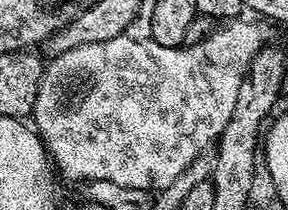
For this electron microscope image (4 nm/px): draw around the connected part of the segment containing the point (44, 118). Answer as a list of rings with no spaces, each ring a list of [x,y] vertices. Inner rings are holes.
[[[228,21],[223,25],[217,26],[211,34],[205,36],[201,43],[189,43],[187,45],[181,45],[178,47],[167,47],[166,45],[158,45],[152,40],[152,38],[147,39],[146,41],[134,41],[134,37],[130,37],[127,33],[119,35],[118,37],[110,37],[110,41],[90,41],[90,45],[78,45],[74,49],[66,49],[60,55],[55,56],[47,64],[46,70],[44,72],[44,79],[40,83],[40,89],[38,91],[38,97],[36,98],[36,104],[32,110],[31,118],[36,119],[34,122],[35,130],[38,132],[41,139],[44,141],[44,146],[50,156],[51,162],[55,164],[58,168],[59,174],[60,171],[64,175],[69,175],[72,179],[84,179],[83,181],[114,181],[120,185],[126,185],[132,189],[142,189],[149,193],[159,193],[163,191],[166,185],[170,185],[170,181],[175,181],[178,176],[190,166],[193,161],[201,158],[204,151],[213,146],[219,140],[220,134],[226,129],[226,125],[230,122],[230,117],[234,114],[234,105],[238,102],[238,91],[242,89],[242,81],[244,80],[244,74],[250,69],[250,65],[254,61],[254,57],[262,48],[266,45],[266,39],[264,39],[264,31],[256,23],[244,23],[245,21]]]

